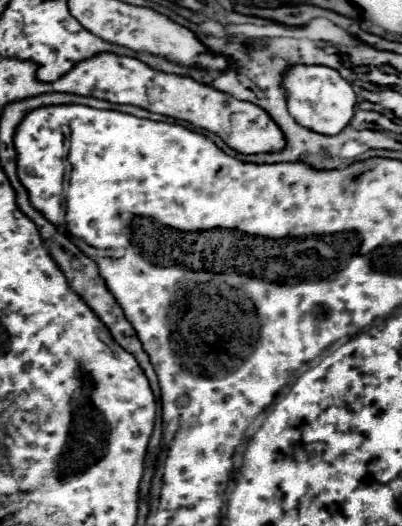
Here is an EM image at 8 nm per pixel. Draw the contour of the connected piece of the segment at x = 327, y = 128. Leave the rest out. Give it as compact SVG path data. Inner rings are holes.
M306 64L288 66L282 86L286 90L286 104L292 118L306 128L312 128L314 132L328 136L338 134L354 116L356 94L352 86L334 68L306 66Z

